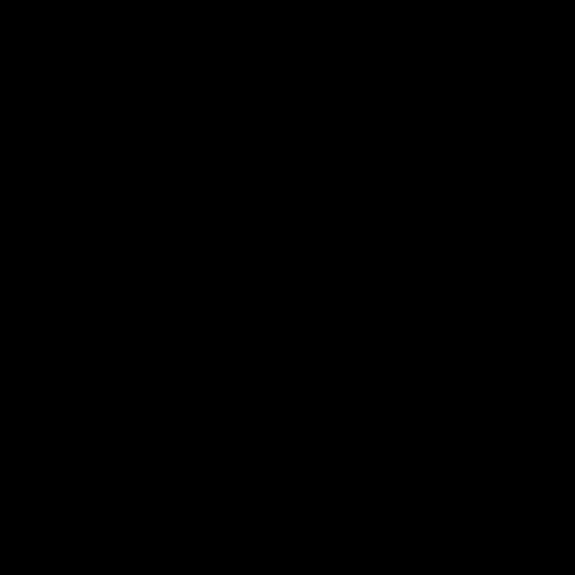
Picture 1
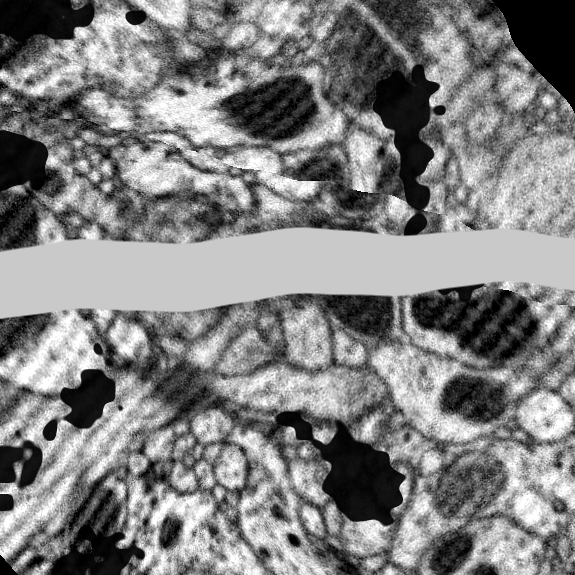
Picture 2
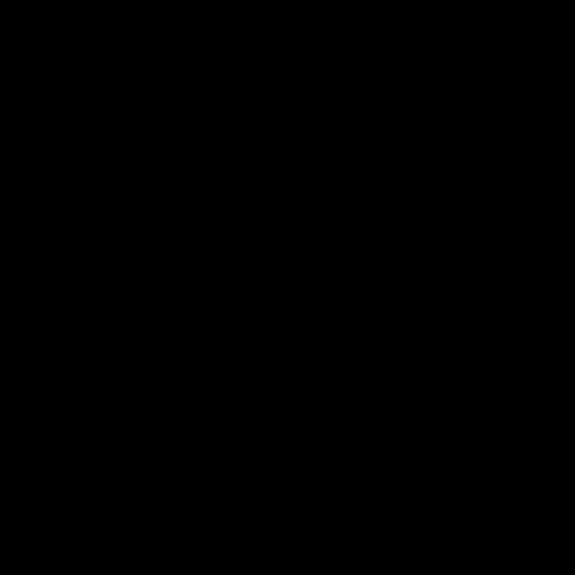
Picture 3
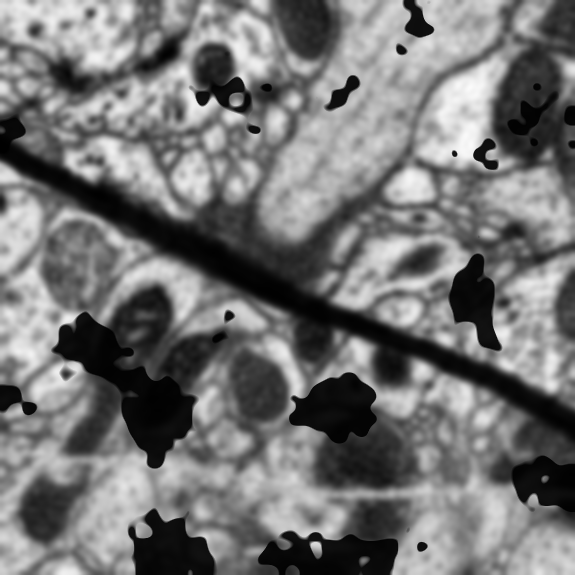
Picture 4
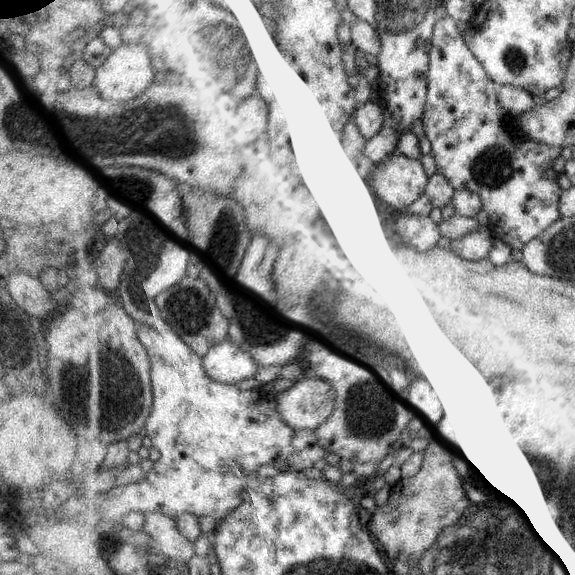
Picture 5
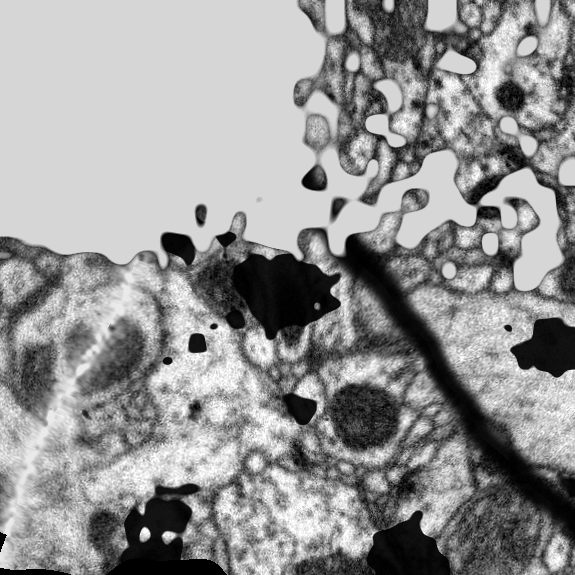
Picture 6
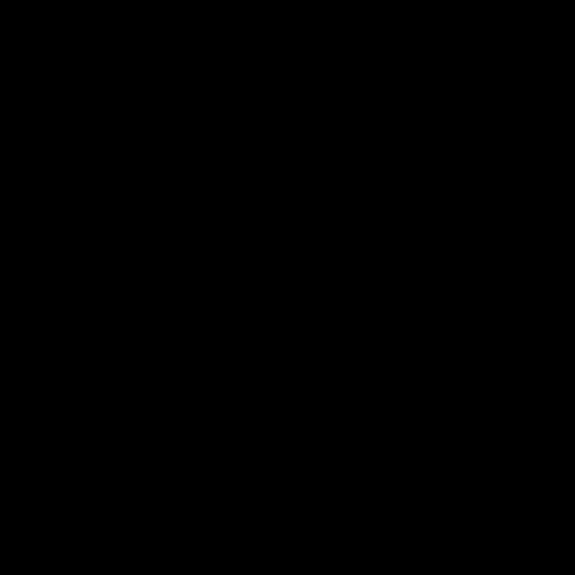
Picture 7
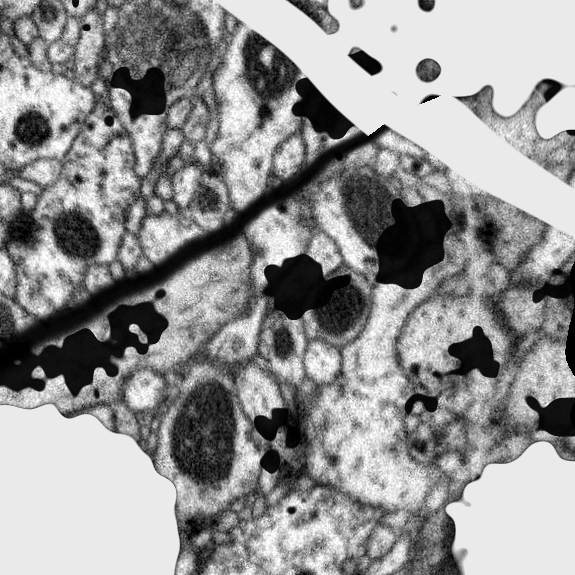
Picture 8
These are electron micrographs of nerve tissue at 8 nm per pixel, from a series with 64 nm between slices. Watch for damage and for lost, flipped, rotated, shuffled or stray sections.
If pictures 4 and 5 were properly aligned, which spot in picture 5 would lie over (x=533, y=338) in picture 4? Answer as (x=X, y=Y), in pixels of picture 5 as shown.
(x=285, y=547)

